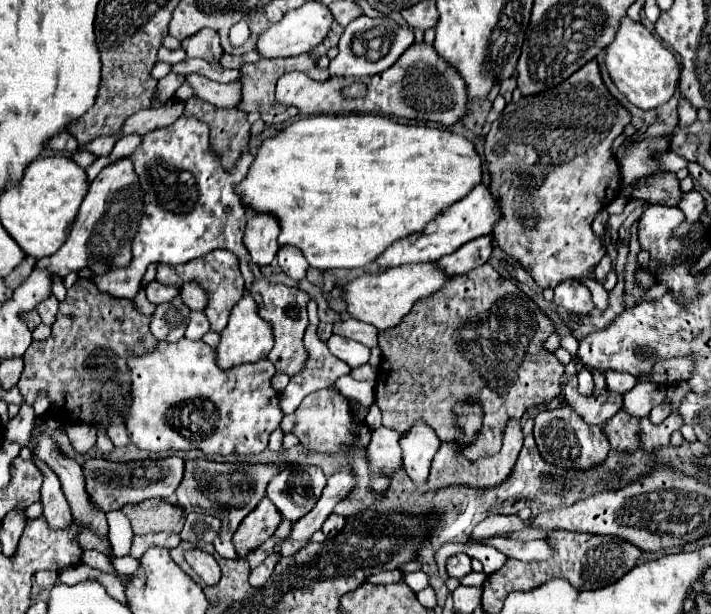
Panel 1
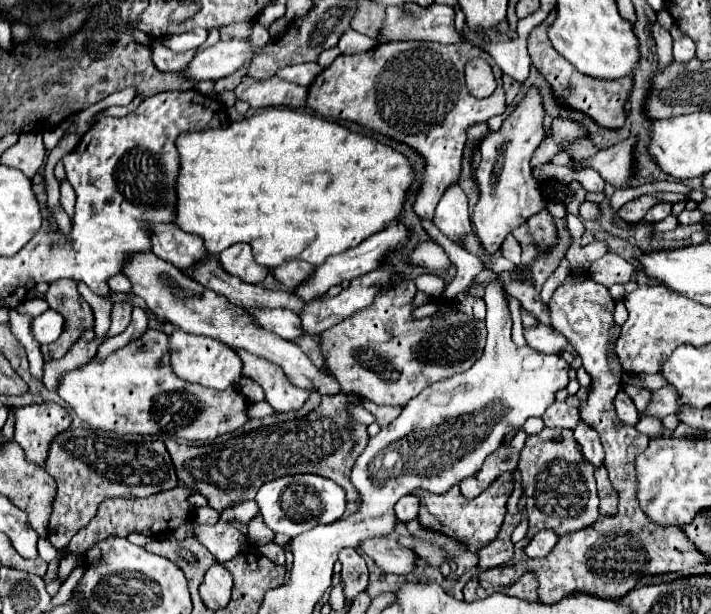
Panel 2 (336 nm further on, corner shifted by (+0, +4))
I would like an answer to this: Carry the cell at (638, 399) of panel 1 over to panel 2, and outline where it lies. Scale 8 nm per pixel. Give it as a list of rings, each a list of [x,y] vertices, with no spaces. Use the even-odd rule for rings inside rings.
[[[618,391],[618,395],[614,397],[614,407],[618,413],[618,419],[626,425],[636,425],[638,423],[638,409],[634,405],[634,401],[630,399],[630,395],[626,391]]]

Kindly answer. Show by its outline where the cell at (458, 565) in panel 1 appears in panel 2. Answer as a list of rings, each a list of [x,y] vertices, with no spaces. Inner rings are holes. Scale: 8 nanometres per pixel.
[[[378,537],[378,539],[368,539],[360,545],[364,553],[368,553],[380,569],[386,573],[396,573],[396,575],[408,575],[418,567],[418,555],[396,543],[396,539],[390,537]]]

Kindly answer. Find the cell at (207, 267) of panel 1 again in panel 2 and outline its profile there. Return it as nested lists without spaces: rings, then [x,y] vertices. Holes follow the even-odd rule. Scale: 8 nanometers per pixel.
[[[120,273],[110,279],[110,289],[116,293],[128,293],[132,289],[132,285],[130,285],[130,279],[124,273]]]

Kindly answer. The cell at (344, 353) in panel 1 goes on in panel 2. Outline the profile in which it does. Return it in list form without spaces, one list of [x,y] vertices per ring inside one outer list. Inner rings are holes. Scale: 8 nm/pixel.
[[[248,309],[260,327],[288,339],[288,341],[298,341],[304,337],[302,321],[296,313],[286,311],[286,309]]]

